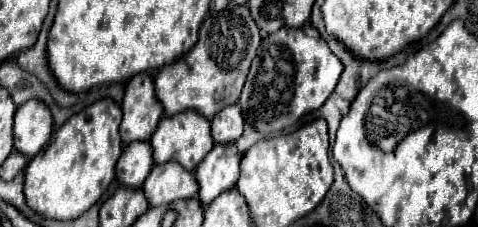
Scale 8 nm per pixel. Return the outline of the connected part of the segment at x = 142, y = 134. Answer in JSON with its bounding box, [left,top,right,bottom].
[121,74,165,144]

